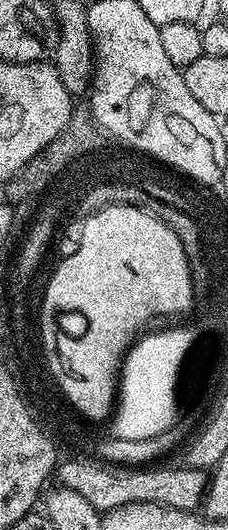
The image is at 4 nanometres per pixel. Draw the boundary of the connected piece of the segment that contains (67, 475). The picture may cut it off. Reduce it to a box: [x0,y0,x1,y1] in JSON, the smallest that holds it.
[57,460,209,514]

